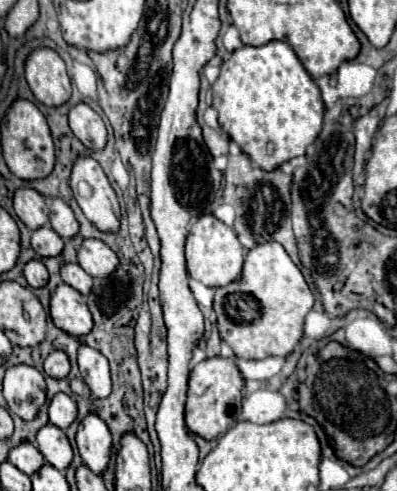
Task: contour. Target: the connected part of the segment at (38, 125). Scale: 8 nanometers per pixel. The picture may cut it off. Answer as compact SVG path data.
M19 99L11 105L1 125L1 145L3 145L3 159L15 177L23 181L33 181L33 179L43 179L53 171L55 165L53 137L45 117L31 101Z

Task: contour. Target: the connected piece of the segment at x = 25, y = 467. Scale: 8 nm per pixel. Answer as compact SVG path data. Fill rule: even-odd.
M21 443L21 447L15 447L9 453L9 461L27 475L33 475L45 465L45 459L41 459L41 451L37 451L33 443Z

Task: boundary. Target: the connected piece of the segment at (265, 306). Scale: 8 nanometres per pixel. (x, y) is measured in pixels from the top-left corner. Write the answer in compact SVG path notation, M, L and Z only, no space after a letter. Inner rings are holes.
M265 243L251 249L245 257L243 273L233 283L215 289L215 313L217 313L217 329L221 333L221 339L233 349L233 353L239 359L265 359L265 357L287 357L295 345L303 337L303 321L305 315L311 311L315 303L315 297L299 271L299 267L291 261L287 251L281 247L281 243Z

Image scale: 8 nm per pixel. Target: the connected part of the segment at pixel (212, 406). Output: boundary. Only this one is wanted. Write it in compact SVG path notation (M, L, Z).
M213 357L195 365L191 371L185 405L185 419L189 431L209 441L223 435L241 413L241 391L243 391L243 377L233 359Z

